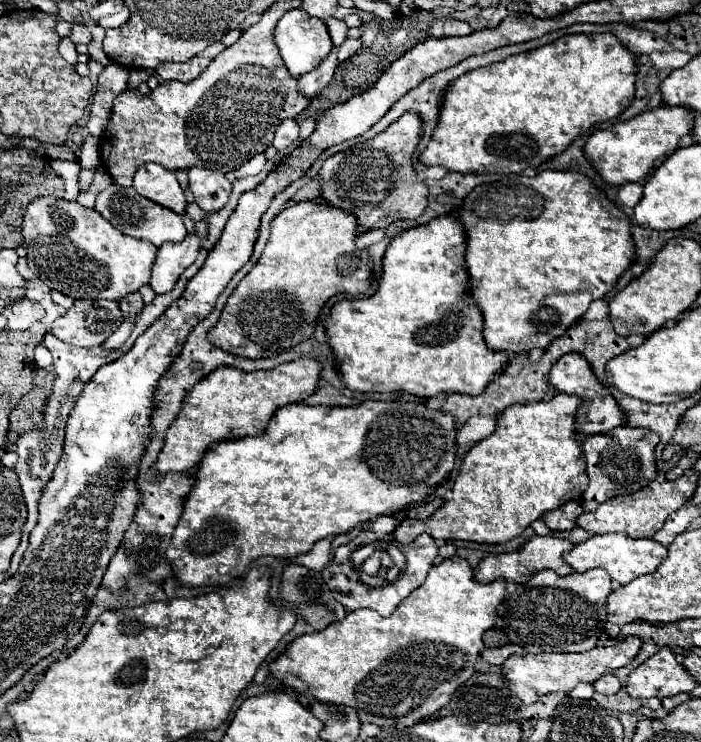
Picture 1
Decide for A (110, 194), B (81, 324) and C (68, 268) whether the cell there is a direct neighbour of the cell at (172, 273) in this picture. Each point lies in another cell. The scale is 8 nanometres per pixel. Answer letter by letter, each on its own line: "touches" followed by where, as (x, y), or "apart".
A: touches (172, 241)
B: apart
C: touches (152, 265)

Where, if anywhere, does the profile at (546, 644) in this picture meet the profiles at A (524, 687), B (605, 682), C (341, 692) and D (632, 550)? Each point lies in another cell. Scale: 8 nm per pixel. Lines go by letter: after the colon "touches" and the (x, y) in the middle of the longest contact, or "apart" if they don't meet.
A: touches (561, 652)
B: apart
C: touches (497, 612)
D: touches (595, 568)

